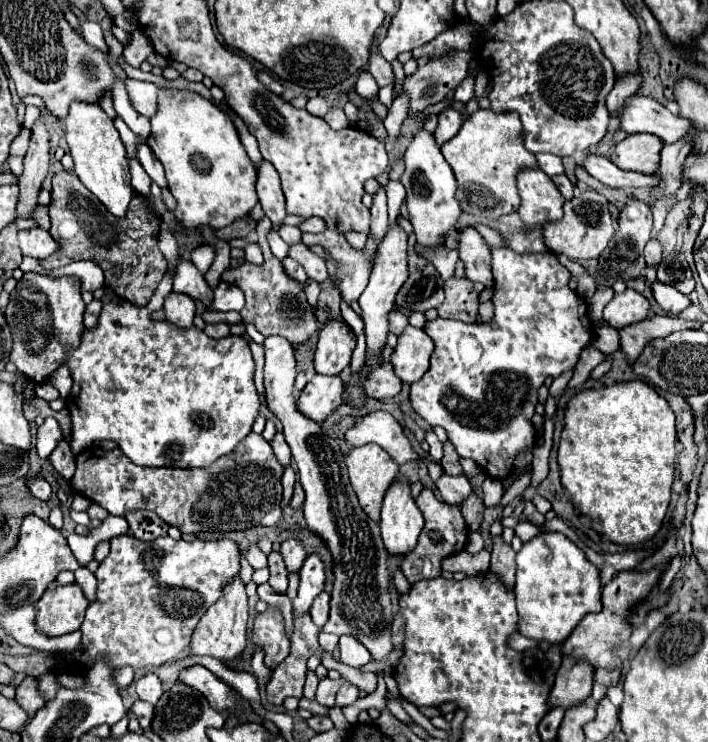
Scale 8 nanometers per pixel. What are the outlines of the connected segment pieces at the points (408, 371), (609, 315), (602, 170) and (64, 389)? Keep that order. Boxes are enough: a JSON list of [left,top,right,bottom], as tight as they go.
[[392,327,434,383],[604,289,650,329],[582,155,658,189],[48,365,72,399]]

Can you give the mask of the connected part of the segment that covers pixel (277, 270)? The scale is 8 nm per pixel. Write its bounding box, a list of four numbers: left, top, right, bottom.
[222,247,318,351]

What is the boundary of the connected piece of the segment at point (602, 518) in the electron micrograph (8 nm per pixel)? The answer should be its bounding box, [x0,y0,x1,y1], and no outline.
[558,379,676,545]

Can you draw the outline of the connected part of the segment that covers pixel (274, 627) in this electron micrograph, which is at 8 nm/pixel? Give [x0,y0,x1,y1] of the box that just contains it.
[242,607,290,669]

